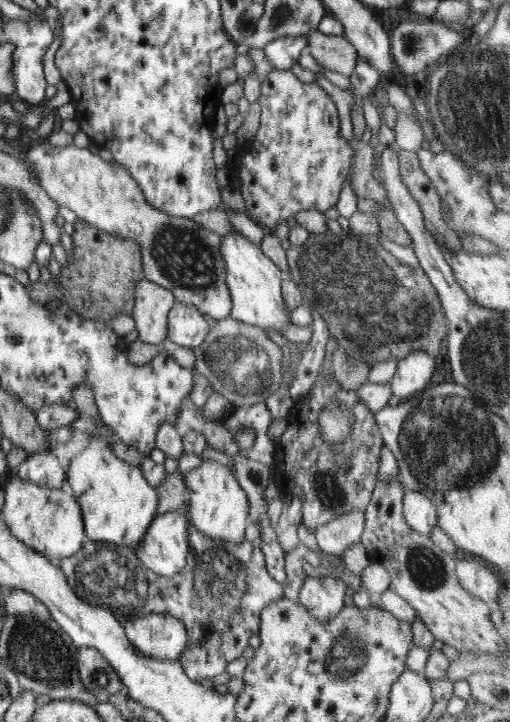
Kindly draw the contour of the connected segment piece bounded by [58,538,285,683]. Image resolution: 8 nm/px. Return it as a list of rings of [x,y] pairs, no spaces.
[[[86,538],[82,548],[72,556],[61,558],[58,566],[72,590],[85,603],[107,608],[123,625],[134,617],[150,613],[165,613],[181,620],[188,633],[188,642],[179,658],[184,672],[197,683],[204,678],[213,678],[225,671],[226,665],[241,656],[249,646],[248,638],[258,634],[261,612],[270,602],[284,597],[283,584],[279,583],[268,569],[258,541],[244,539],[240,544],[229,544],[213,539],[215,548],[200,558],[187,557],[187,564],[174,576],[160,576],[149,571],[129,547],[111,542]]]

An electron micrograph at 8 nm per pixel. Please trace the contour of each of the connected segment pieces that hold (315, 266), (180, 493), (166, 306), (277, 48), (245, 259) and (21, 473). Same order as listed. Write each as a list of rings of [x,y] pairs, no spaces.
[[[330,230],[310,233],[304,244],[291,246],[286,254],[290,267],[288,277],[300,288],[303,304],[310,307],[312,314],[318,312],[320,318],[326,320],[330,326],[329,336],[338,339],[336,348],[346,352],[348,360],[375,365],[392,359],[400,362],[418,351],[426,352],[428,356],[439,355],[441,341],[447,337],[448,322],[444,320],[436,290],[420,265],[414,270],[401,264],[380,245],[376,234],[336,234]]]
[[[166,472],[165,481],[159,484],[156,489],[159,498],[158,515],[178,510],[189,500],[189,492],[180,473]]]
[[[150,280],[136,284],[130,316],[136,322],[139,341],[162,347],[164,339],[168,338],[168,316],[176,302],[172,292]]]
[[[283,36],[271,40],[264,48],[266,58],[276,70],[290,70],[291,66],[299,60],[300,52],[306,48],[305,36]]]
[[[233,228],[231,233],[223,237],[221,258],[225,262],[228,296],[232,300],[229,317],[264,330],[270,328],[280,332],[288,327],[291,323],[291,312],[286,310],[281,292],[281,281],[285,275],[278,265],[261,251],[261,247]]]
[[[42,451],[34,454],[29,454],[25,461],[22,461],[17,466],[16,474],[25,481],[32,482],[40,486],[46,486],[48,488],[65,488],[67,472],[59,464],[58,458],[52,453],[52,451]]]

